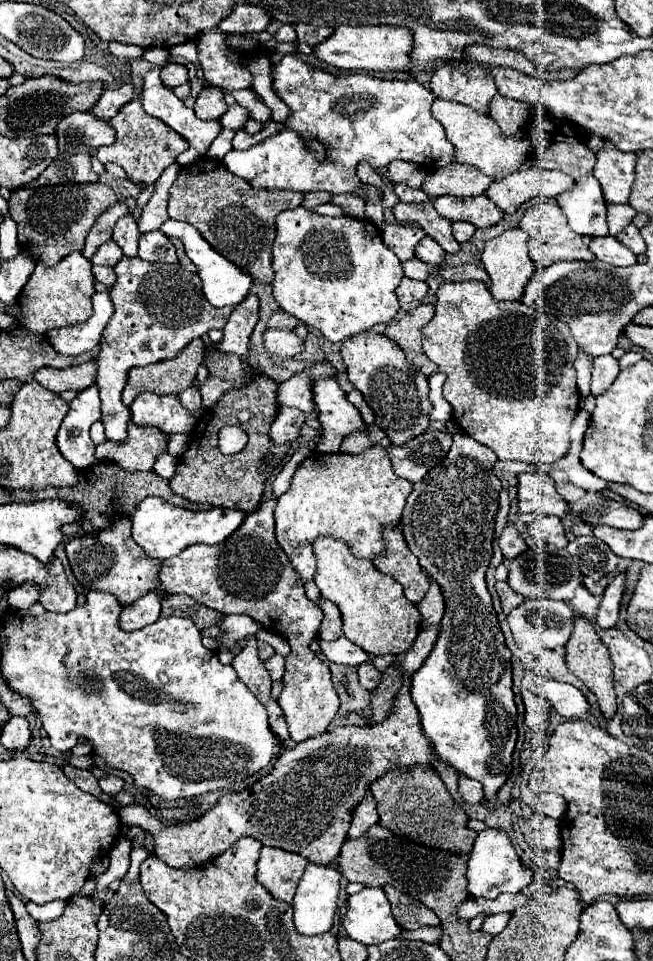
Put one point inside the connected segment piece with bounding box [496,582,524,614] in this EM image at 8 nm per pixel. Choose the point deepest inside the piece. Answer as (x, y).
(510, 600)

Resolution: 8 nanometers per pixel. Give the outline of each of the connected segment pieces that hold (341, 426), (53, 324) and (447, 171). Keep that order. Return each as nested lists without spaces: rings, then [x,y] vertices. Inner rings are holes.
[[[320,378],[312,384],[314,406],[318,408],[318,420],[324,432],[318,442],[318,452],[338,452],[344,436],[364,430],[360,412],[346,400],[346,392],[336,378]]]
[[[72,252],[56,266],[36,264],[30,280],[18,296],[20,320],[18,324],[30,334],[48,334],[54,328],[66,328],[86,322],[92,316],[92,294],[94,294],[94,274],[92,264],[82,256],[82,252]]]
[[[452,162],[448,166],[428,174],[422,184],[422,190],[430,198],[438,198],[444,194],[466,198],[466,196],[484,194],[492,182],[494,182],[492,176],[486,176],[478,168]]]

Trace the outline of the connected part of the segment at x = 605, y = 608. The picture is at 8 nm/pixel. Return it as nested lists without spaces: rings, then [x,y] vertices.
[[[624,574],[614,576],[614,582],[610,582],[602,594],[598,614],[596,614],[596,624],[602,630],[614,628],[618,620],[618,610],[620,610],[620,600],[622,600],[622,590],[624,590]]]

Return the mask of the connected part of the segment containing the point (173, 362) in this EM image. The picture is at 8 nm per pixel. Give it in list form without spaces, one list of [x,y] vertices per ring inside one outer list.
[[[196,338],[176,358],[132,368],[128,372],[128,382],[122,392],[122,402],[130,406],[132,400],[142,392],[154,392],[160,396],[180,394],[182,390],[192,386],[202,358],[204,342]]]

